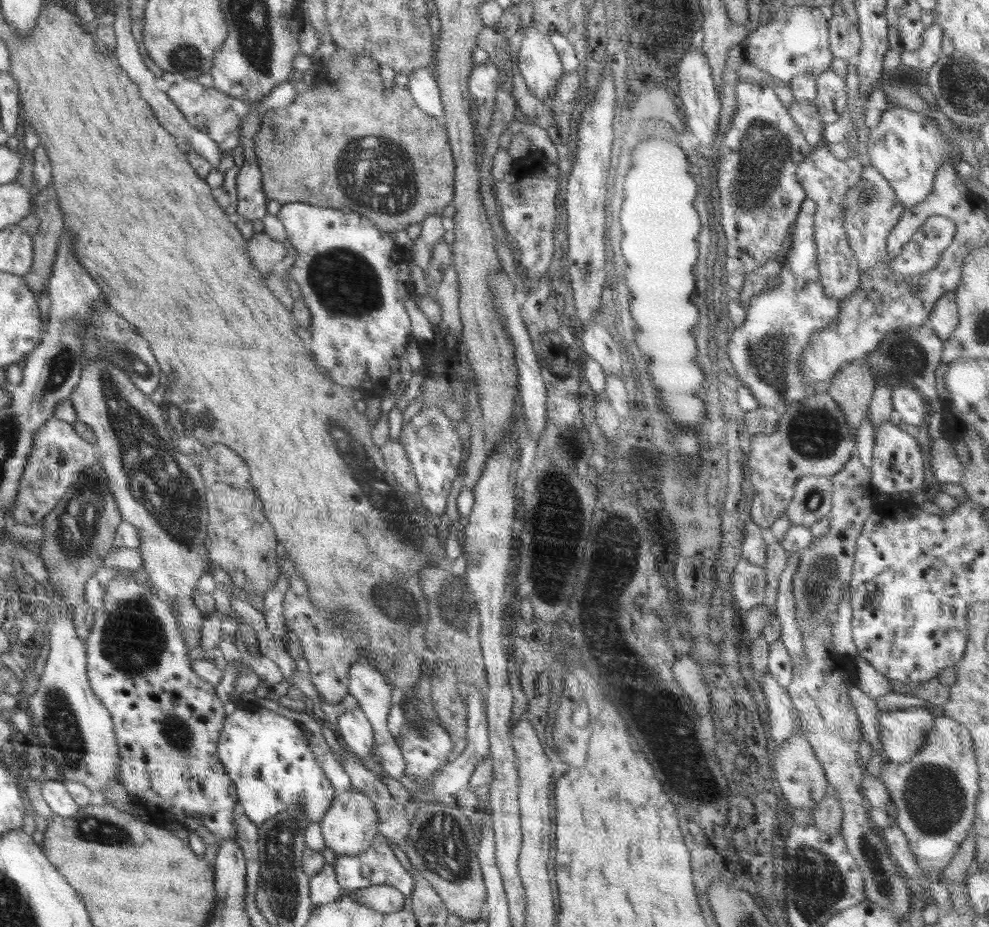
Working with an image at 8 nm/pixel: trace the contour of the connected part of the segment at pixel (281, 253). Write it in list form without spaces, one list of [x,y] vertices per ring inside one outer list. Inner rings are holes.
[[[254,233],[247,241],[247,245],[251,264],[262,271],[265,278],[270,275],[272,266],[280,262],[287,254],[287,248],[282,242],[270,238],[265,233]]]

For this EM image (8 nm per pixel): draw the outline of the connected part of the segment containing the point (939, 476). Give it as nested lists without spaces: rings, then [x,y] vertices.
[[[936,438],[932,441],[931,465],[934,478],[941,484],[961,484],[964,465],[956,457],[955,445],[952,445],[952,442],[945,438]]]

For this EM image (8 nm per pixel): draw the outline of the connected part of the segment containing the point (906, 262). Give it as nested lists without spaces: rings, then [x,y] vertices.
[[[930,216],[904,244],[899,256],[889,260],[889,266],[902,278],[910,278],[934,270],[943,252],[956,238],[957,226],[947,216]]]

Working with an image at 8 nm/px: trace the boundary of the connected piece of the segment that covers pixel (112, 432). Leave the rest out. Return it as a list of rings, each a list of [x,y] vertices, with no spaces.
[[[92,358],[92,361],[87,362],[83,368],[83,376],[79,382],[79,386],[72,392],[72,396],[70,396],[69,400],[76,411],[76,419],[92,428],[94,435],[96,435],[96,444],[100,451],[100,464],[106,473],[110,493],[112,493],[112,497],[114,497],[114,501],[116,501],[116,507],[118,507],[121,517],[124,521],[127,520],[128,523],[138,529],[139,545],[137,549],[140,551],[143,570],[146,571],[152,588],[154,588],[156,592],[159,592],[166,599],[172,610],[174,610],[174,616],[176,616],[178,620],[180,633],[182,639],[186,642],[186,646],[188,646],[189,649],[199,648],[200,642],[202,642],[201,630],[203,628],[203,621],[206,618],[202,616],[202,613],[200,613],[198,607],[194,604],[191,596],[194,596],[198,579],[202,578],[202,576],[208,572],[208,564],[210,564],[210,561],[207,548],[205,547],[207,524],[209,521],[207,513],[207,491],[205,490],[198,465],[194,463],[191,456],[187,456],[177,448],[175,436],[171,432],[168,422],[165,421],[166,416],[163,415],[161,407],[154,404],[147,394],[136,389],[136,386],[128,379],[127,374],[124,373],[122,369],[116,367],[112,361],[106,361],[104,358]]]

